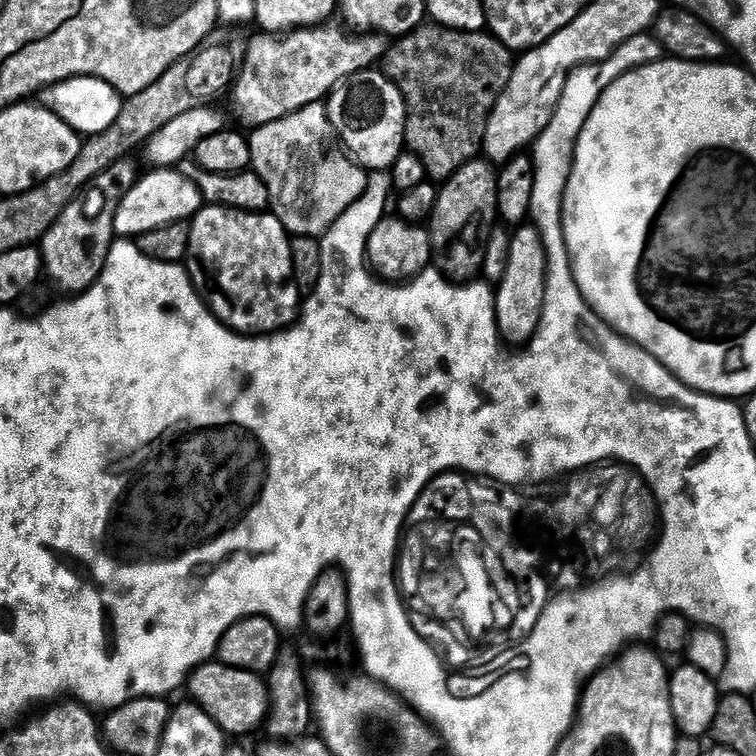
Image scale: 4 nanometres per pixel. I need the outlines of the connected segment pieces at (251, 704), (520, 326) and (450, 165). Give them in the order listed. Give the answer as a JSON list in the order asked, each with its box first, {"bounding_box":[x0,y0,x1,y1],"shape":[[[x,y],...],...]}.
[{"bounding_box":[186,662,268,737],"shape":[[[209,662],[193,670],[186,681],[191,703],[210,714],[214,722],[229,737],[244,736],[268,719],[268,685],[255,672],[231,668],[219,662]]]},{"bounding_box":[494,226,548,345],"shape":[[[531,226],[517,227],[510,236],[506,274],[499,280],[494,292],[496,331],[500,333],[500,339],[505,345],[527,345],[538,330],[540,315],[544,309],[544,287],[547,277],[548,255],[540,241],[540,235]]]},{"bounding_box":[382,26,513,181],"shape":[[[421,26],[399,37],[384,54],[382,71],[404,95],[408,117],[404,127],[407,151],[414,153],[433,181],[449,180],[455,172],[481,155],[488,115],[512,77],[513,53],[487,31],[460,32],[443,26]]]}]

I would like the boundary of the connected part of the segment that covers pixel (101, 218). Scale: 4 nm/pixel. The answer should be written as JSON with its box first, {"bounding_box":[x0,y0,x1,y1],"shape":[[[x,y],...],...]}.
{"bounding_box":[39,158,138,294],"shape":[[[121,158],[109,166],[102,174],[92,179],[92,183],[66,206],[66,210],[50,226],[39,245],[44,257],[43,271],[53,285],[64,291],[64,294],[84,292],[100,277],[104,269],[104,260],[112,248],[114,218],[122,198],[135,186],[138,171],[128,158]]]}

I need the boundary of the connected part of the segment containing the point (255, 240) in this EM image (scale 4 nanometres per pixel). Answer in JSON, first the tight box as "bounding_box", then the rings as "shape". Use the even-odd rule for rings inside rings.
{"bounding_box":[186,206,302,337],"shape":[[[205,206],[188,224],[190,242],[186,267],[192,285],[204,303],[224,325],[249,337],[275,334],[296,323],[302,311],[302,293],[292,279],[292,242],[290,233],[271,211],[240,212],[237,208]]]}

